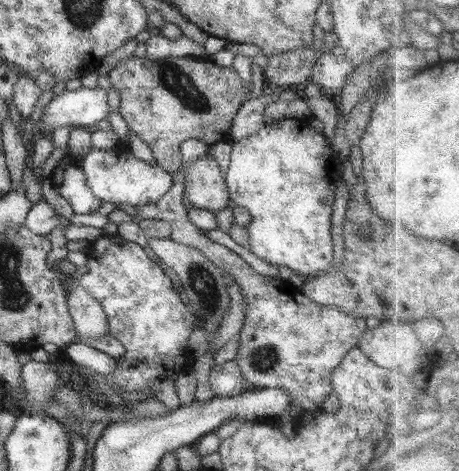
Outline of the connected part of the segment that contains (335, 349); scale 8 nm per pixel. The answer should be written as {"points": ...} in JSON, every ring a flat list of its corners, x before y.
{"points":[[198,139,185,140,180,146,182,155,181,167,173,175,172,188,158,198,156,202,139,207,137,217,142,219,164,219,171,229,170,239,182,245,198,250,204,254,216,267,228,272,236,283,242,288,242,295,247,302,247,314,244,316,244,324,239,332,239,347,235,361,238,362,242,377,248,381,253,388,280,388,292,396,292,403,301,406,305,412,313,409,320,409,322,403,332,394,331,375,336,366,342,363,342,359,351,348,357,346,361,333,368,329,370,321,341,312,333,307,323,306,308,299,306,295,301,294,298,288,293,287,290,282,278,278,261,276,253,270,236,252,212,242,205,232,198,229,188,218,188,206,184,198,184,175,186,175,186,165,190,161,208,156,208,146,205,142]]}

